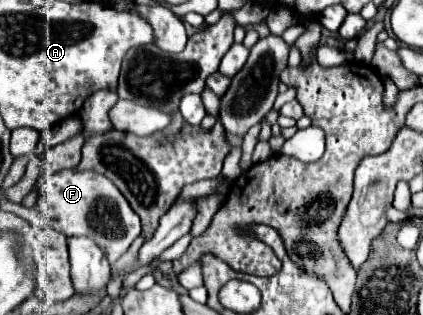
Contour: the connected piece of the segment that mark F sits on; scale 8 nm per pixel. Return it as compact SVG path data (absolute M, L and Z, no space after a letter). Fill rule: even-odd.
M62 169L52 175L42 173L36 181L36 191L36 209L56 231L66 237L90 237L96 245L100 245L110 263L118 261L140 235L140 217L132 211L120 189L96 171Z

